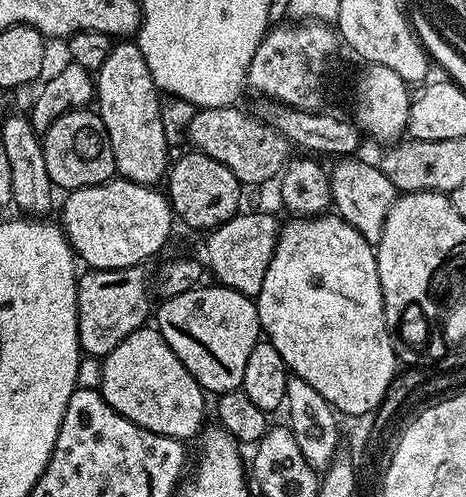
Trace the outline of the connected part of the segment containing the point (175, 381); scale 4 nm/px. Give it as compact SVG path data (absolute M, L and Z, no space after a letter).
M155 326L134 330L130 338L122 338L100 365L98 389L104 401L122 418L175 440L191 441L205 427L206 393L199 382L182 366L178 354L170 350L166 338Z

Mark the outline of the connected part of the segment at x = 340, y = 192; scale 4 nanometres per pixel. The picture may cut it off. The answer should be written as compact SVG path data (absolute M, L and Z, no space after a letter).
M340 158L330 168L328 181L332 191L332 208L335 215L354 226L362 238L370 245L377 245L382 238L382 228L386 226L386 216L390 214L390 208L394 206L397 198L397 190L394 182L375 163L368 160L356 160L360 158Z

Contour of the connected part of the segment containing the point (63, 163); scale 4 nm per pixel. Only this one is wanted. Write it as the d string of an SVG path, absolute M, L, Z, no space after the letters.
M77 110L62 114L62 118L58 118L58 122L50 126L50 130L43 132L42 143L46 174L50 174L57 189L71 190L105 184L117 175L114 150L110 146L110 138L99 111Z

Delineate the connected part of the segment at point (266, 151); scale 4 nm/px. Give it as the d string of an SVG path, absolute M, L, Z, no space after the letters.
M240 106L196 110L188 124L186 140L195 151L214 158L214 162L222 162L222 166L226 166L226 170L230 170L234 178L244 186L264 184L267 180L275 181L290 159L287 138L271 123L262 124L254 117L247 116Z

